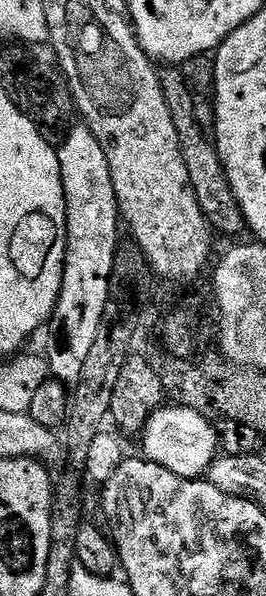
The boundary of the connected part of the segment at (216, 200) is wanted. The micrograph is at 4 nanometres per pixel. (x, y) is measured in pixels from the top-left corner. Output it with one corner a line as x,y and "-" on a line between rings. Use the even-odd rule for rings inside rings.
167,67
161,73
162,93
164,102
168,102
168,110
172,114
172,123
176,126
176,138
180,138
180,154
184,154
184,167
188,169
190,189
196,194
196,202
200,202
200,210
204,214
206,223
215,233
222,236
238,236
247,231
246,219
236,202
236,194
226,177
222,159
218,157
217,147
211,137
196,122
195,93
190,93
186,80
179,69

